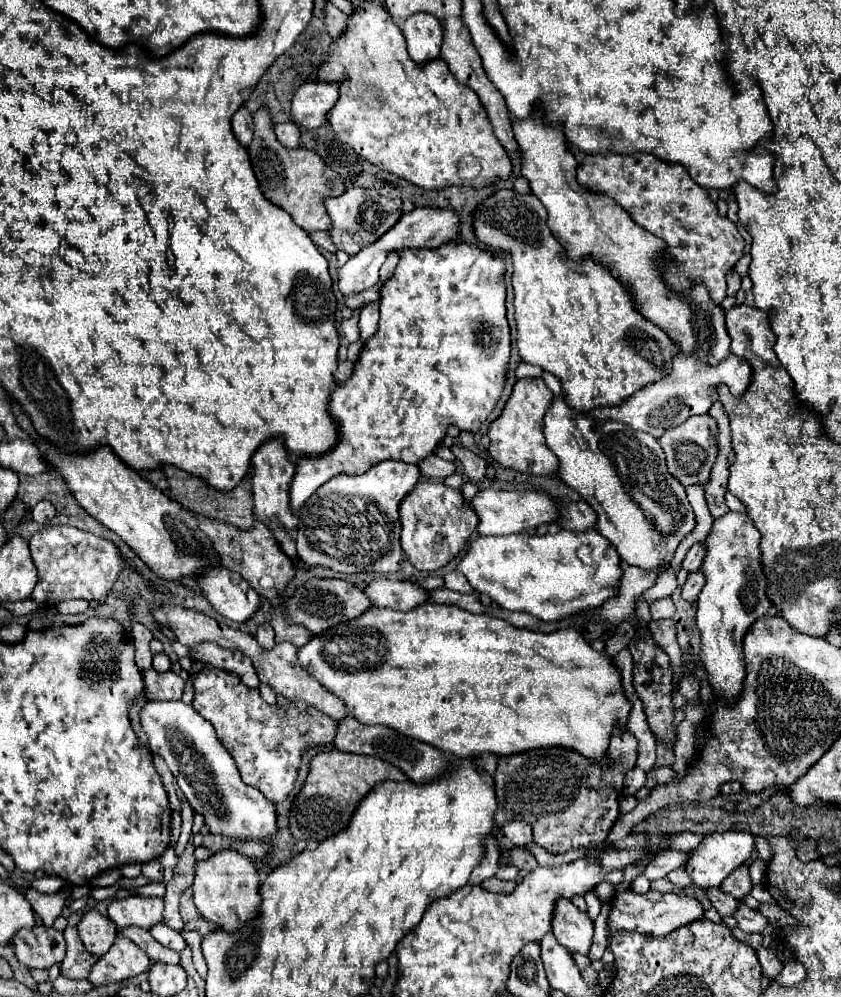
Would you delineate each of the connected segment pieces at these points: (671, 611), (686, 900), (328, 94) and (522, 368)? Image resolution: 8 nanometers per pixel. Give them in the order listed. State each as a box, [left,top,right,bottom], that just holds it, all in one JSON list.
[[650,598,676,620],[608,890,704,936],[290,82,338,130],[516,362,542,378]]

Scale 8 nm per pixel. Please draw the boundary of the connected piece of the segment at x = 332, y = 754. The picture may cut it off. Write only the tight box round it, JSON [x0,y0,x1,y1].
[290,750,408,842]

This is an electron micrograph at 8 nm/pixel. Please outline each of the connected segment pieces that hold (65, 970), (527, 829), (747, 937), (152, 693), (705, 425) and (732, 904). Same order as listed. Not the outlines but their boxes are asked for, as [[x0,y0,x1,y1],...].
[[62,926,98,980],[502,820,532,846],[732,928,763,950],[144,668,184,700],[658,414,718,486],[706,888,738,916]]

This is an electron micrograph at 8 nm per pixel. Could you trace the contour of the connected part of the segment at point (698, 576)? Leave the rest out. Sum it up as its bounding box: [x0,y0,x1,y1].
[682,570,706,604]

